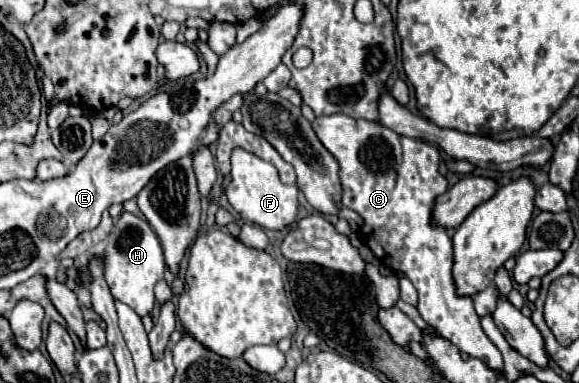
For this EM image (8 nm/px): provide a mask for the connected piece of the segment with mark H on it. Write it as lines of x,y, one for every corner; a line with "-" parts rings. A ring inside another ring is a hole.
122,212
114,230
106,238
104,250
104,278
110,286
110,292
116,300
128,304
140,318
150,314
156,302
154,286
164,276
164,254
162,246
148,226
148,222
140,216

